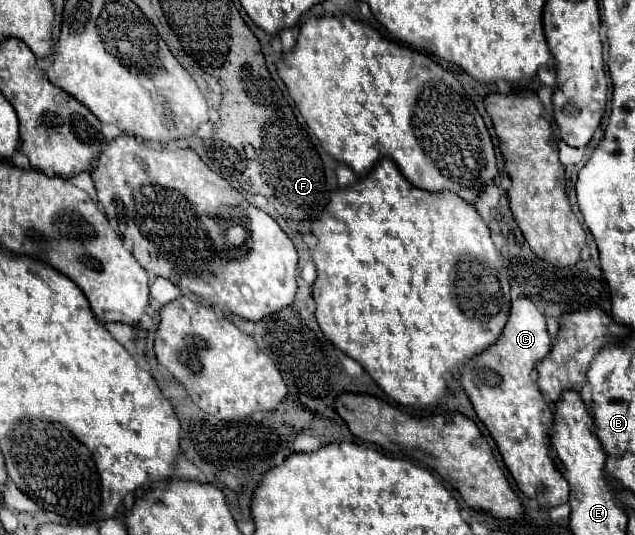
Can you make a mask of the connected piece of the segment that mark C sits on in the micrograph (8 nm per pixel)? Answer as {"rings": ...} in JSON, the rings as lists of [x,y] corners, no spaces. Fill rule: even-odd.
{"rings":[[[518,298],[512,302],[510,318],[500,342],[490,346],[486,354],[480,354],[468,362],[462,370],[460,382],[478,418],[496,440],[504,464],[518,488],[528,498],[536,498],[542,506],[560,506],[568,502],[570,484],[550,458],[550,432],[554,416],[536,384],[536,364],[548,356],[550,348],[544,314],[532,300]]]}

